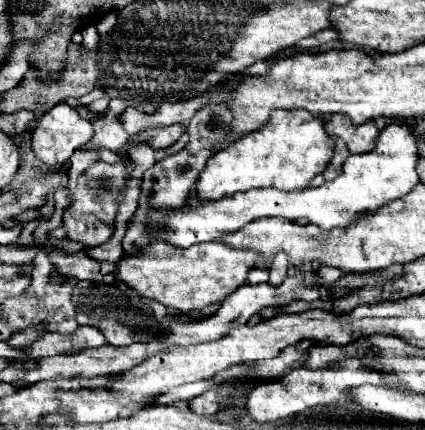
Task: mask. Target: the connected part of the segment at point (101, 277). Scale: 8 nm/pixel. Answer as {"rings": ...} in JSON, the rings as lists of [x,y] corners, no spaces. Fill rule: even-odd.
{"rings":[[[48,253],[54,269],[64,277],[78,277],[94,283],[112,285],[116,281],[116,265],[108,261],[90,259],[84,253],[76,253],[72,257],[60,257],[60,253]]]}

